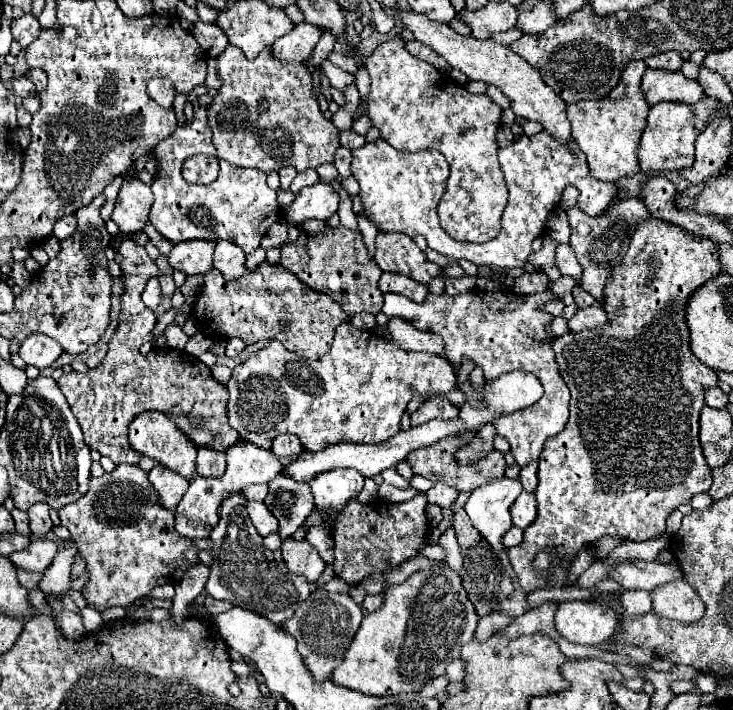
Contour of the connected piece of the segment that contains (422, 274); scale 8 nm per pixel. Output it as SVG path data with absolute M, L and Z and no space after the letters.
M381 232L375 240L375 248L375 262L383 272L403 274L421 284L429 284L441 274L441 268L429 262L409 236L401 236L399 232Z

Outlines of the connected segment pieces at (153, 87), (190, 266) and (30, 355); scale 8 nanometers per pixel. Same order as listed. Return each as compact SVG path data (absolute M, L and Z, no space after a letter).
M153 78L147 84L147 94L153 96L153 100L164 108L173 108L177 90L169 78Z
M193 240L193 242L181 242L175 244L169 252L169 264L173 270L179 270L187 276L191 274L205 274L211 268L213 262L213 242L205 240Z
M37 332L21 344L19 356L25 360L25 364L43 370L49 368L61 356L61 346L55 340L49 340L47 336L41 336Z

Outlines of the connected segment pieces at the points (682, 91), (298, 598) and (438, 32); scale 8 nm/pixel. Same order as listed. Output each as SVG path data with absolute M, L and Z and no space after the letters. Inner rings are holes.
M645 70L641 78L641 90L649 106L657 102L683 102L695 104L703 98L703 86L695 80L687 80L681 72Z
M241 492L223 500L219 522L211 528L209 540L213 542L213 562L205 590L213 598L257 612L267 620L281 624L289 616L293 616L299 602L303 602L309 596L309 582L305 580L305 576L291 574L283 562L269 560L273 558L273 552L265 548L263 536L251 524L245 512L245 496ZM215 546L219 548L215 550Z
M401 12L401 20L403 26L413 32L415 40L433 48L453 68L467 74L469 80L481 80L485 84L495 84L497 88L501 88L503 94L511 98L513 102L511 108L517 116L543 124L543 128L561 142L567 142L571 138L569 120L565 116L565 102L543 82L541 74L531 64L527 64L507 46L501 46L493 40L473 40L471 36L459 36L455 30L451 30L449 24L437 24L433 20L425 20L425 16L417 12Z

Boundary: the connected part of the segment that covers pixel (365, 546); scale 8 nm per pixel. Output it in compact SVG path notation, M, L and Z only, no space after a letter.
M425 494L403 502L401 508L359 504L357 500L351 500L345 512L337 516L335 524L335 574L347 584L359 584L371 574L383 574L387 566L399 566L401 562L413 558L429 538L425 506Z

